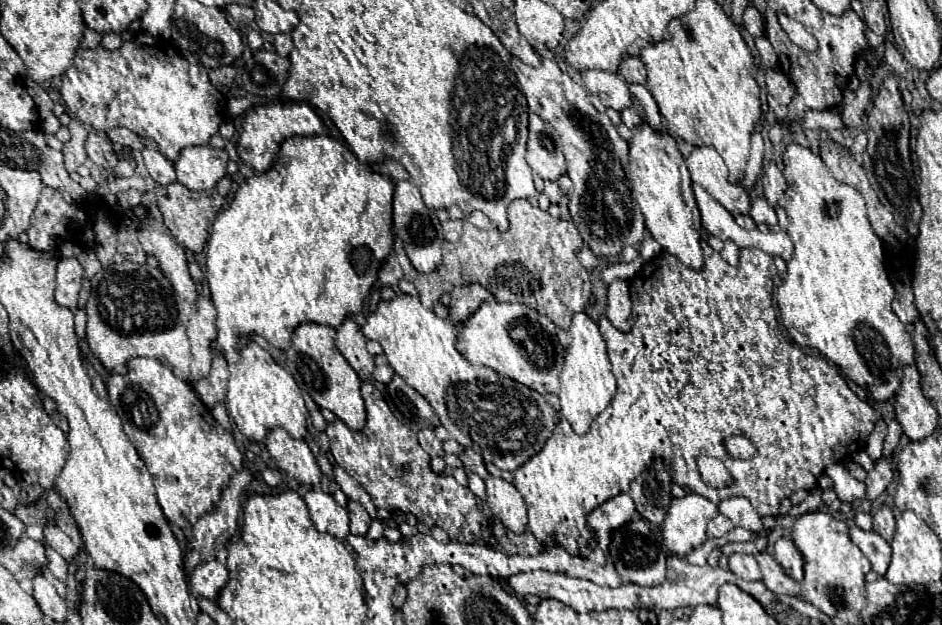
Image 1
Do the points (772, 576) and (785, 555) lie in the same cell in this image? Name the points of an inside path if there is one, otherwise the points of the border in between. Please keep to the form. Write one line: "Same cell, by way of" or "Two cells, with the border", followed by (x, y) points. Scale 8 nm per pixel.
Two cells, with the border (773, 555), (775, 557), (775, 560), (777, 560), (777, 562), (779, 562), (779, 564), (781, 565), (781, 568), (794, 581), (800, 583)

